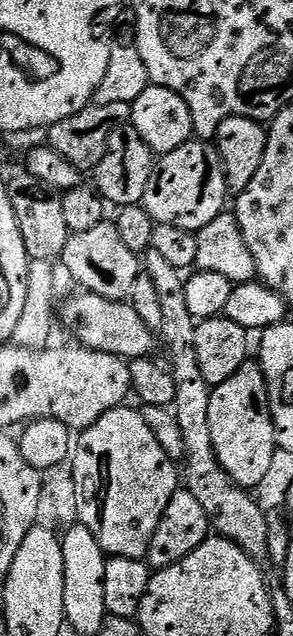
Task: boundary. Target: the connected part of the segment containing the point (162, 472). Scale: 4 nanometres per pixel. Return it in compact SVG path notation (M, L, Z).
M128 406L115 407L98 417L75 440L70 458L77 494L76 518L79 526L94 533L105 556L144 559L154 529L158 529L158 521L162 521L162 513L178 489L178 467L158 445L158 437L150 433L143 414Z

